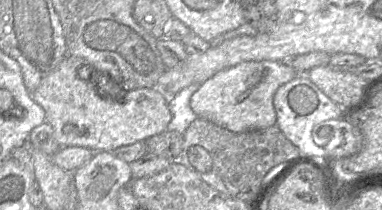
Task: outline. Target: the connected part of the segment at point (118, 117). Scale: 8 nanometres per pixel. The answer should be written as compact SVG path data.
M67 55L31 93L46 113L55 139L61 147L79 146L95 152L113 152L115 149L147 141L167 130L172 119L168 96L158 88L140 88L117 92L114 86L103 83L82 72L88 63L79 57Z

